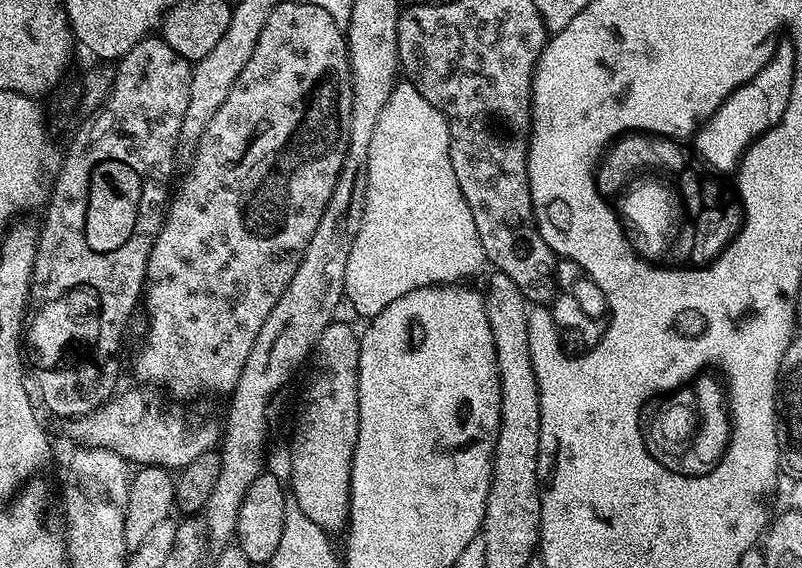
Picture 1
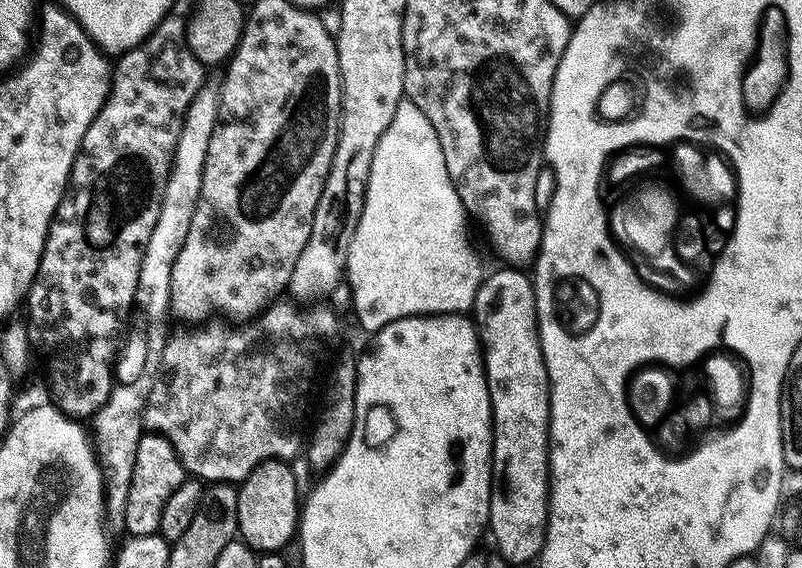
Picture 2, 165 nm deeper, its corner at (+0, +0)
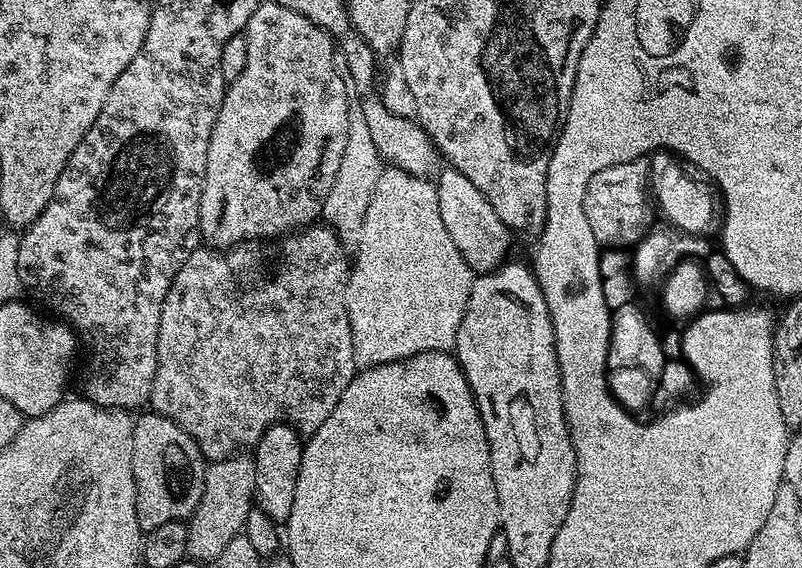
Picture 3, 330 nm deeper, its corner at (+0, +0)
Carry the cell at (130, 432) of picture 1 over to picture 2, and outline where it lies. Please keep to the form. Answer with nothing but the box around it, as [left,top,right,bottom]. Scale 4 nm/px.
[144,299,341,482]

